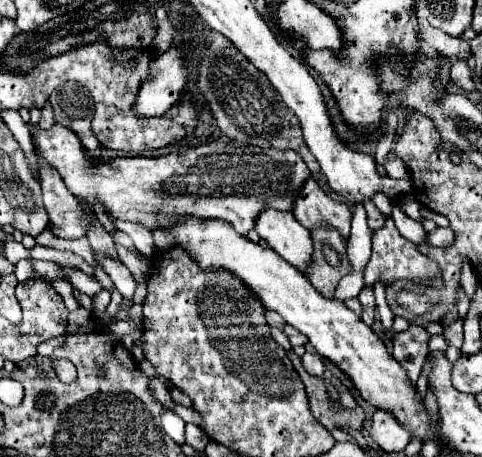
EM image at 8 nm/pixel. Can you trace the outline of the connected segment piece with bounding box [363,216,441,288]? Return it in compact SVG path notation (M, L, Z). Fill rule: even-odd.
M385 216L385 224L383 228L374 231L372 237L372 255L369 264L365 266L365 286L373 288L377 280L381 280L385 286L393 284L395 280L411 280L415 284L423 284L425 280L435 280L441 278L441 268L435 260L431 260L429 256L421 254L417 244L409 242L407 238L403 238L397 230L397 226L393 224L391 216Z

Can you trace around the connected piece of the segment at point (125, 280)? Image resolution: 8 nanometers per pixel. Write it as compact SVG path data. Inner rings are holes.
M95 254L95 260L103 266L103 270L111 276L115 288L121 292L123 298L133 298L133 292L137 288L137 282L127 266L123 266L119 260L113 262L113 258L105 258L103 254Z

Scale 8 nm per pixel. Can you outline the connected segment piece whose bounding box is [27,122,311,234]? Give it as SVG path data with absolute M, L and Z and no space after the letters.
M27 124L41 160L53 166L67 190L85 200L101 202L109 216L117 220L131 220L147 228L161 226L159 214L187 214L195 218L219 218L235 226L239 234L253 230L257 210L265 206L289 210L289 198L299 192L301 182L309 178L309 168L295 150L257 150L233 140L201 144L185 152L171 152L167 156L145 158L111 158L93 160L81 146L79 136L67 126L53 124L49 130Z

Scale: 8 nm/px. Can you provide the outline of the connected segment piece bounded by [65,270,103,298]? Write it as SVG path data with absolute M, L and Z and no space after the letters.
M67 270L65 274L67 274L67 278L75 290L79 290L91 298L103 290L103 286L99 284L99 280L95 276L89 276L89 274L79 272L79 270Z

